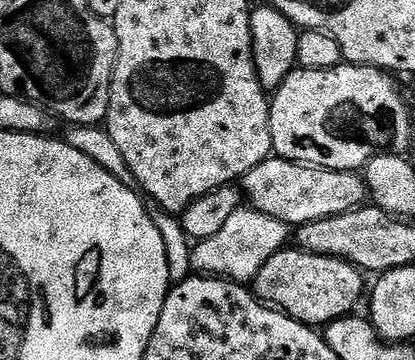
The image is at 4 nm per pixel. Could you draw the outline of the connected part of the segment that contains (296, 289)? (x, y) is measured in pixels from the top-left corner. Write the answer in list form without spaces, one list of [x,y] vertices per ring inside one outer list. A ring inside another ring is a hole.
[[[282,249],[273,254],[251,280],[252,290],[260,302],[314,329],[324,328],[332,319],[341,319],[358,310],[357,302],[367,291],[366,276],[361,268],[343,259],[300,249],[289,250]]]

